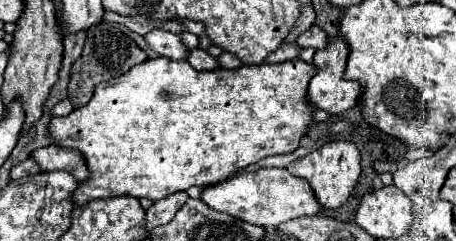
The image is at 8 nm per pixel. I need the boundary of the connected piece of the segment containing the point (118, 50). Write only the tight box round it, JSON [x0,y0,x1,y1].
[68,21,146,107]

